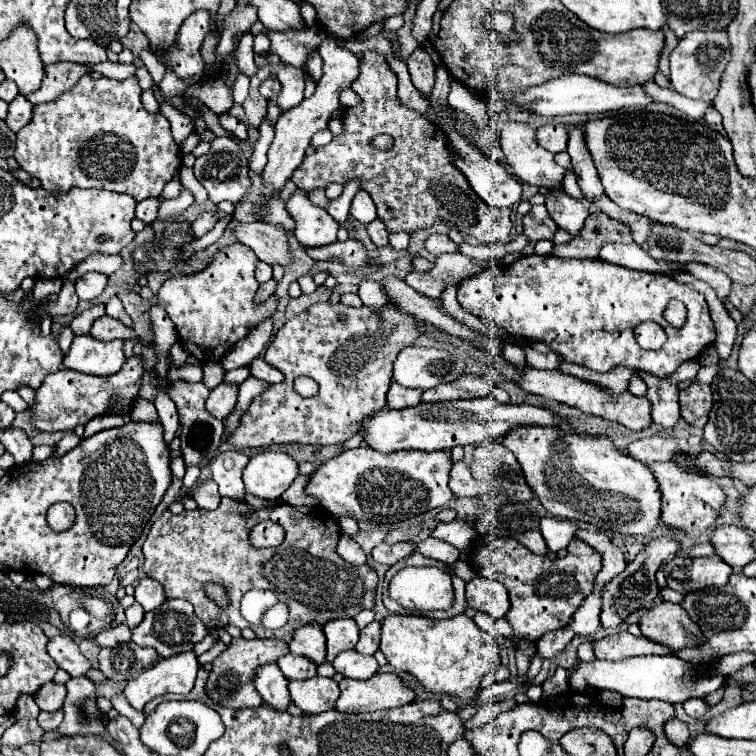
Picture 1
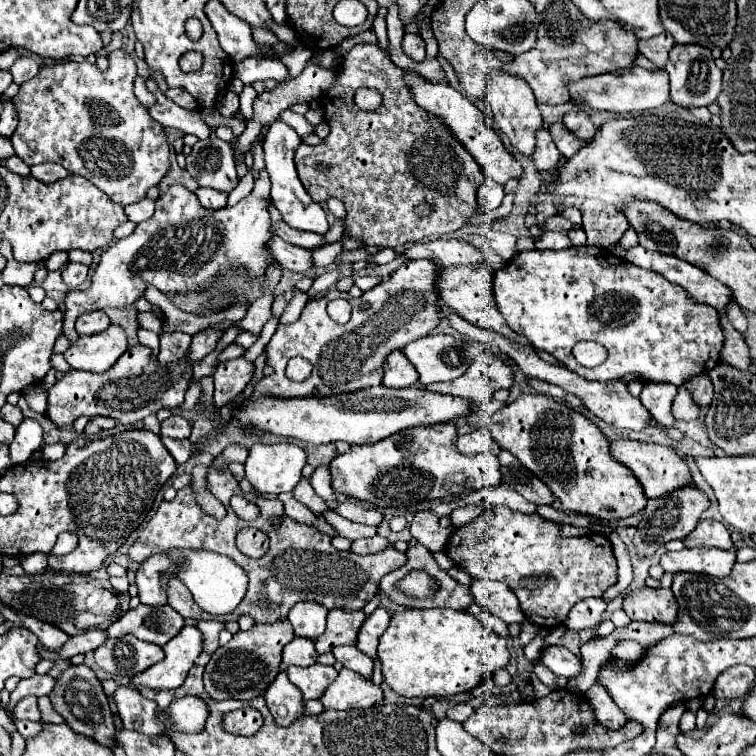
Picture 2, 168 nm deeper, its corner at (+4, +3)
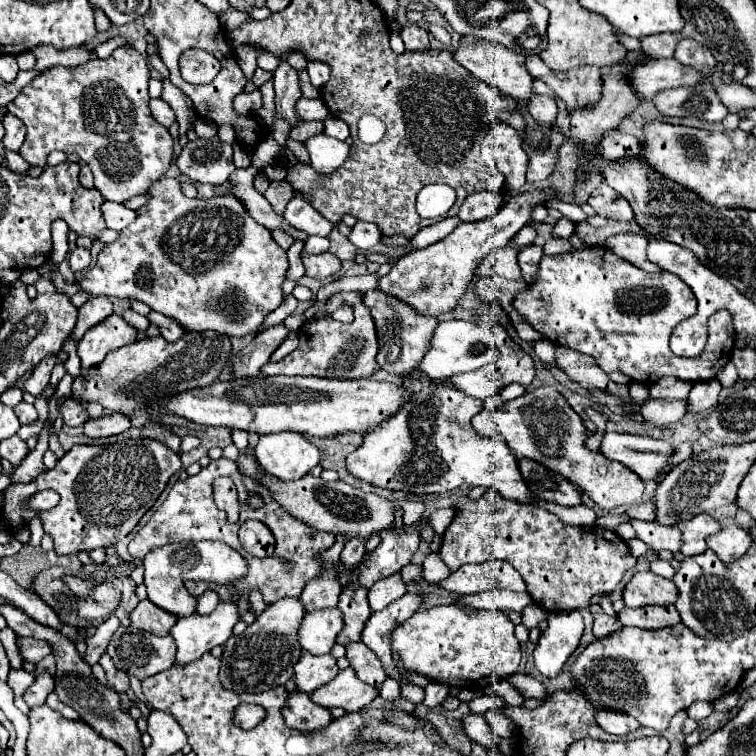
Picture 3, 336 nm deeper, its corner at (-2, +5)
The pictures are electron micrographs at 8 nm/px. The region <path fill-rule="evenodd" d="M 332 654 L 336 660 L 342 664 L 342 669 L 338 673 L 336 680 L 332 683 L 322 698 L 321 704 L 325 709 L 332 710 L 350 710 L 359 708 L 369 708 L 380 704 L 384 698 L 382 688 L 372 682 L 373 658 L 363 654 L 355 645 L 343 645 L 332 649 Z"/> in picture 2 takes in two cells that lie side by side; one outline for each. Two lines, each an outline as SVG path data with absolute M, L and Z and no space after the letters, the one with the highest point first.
M343 645L332 649L332 654L344 668L357 672L364 678L372 678L373 658L363 654L355 645Z
M342 667L319 701L325 709L343 711L376 706L383 698L382 688L371 679Z

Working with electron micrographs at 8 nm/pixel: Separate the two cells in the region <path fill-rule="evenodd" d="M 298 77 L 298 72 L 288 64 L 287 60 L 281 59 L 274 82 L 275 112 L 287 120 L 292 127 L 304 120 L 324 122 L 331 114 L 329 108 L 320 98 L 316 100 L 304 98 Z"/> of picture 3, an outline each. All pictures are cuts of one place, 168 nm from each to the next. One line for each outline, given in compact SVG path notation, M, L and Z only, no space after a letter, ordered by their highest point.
M281 59L274 82L275 112L287 120L292 127L303 122L294 110L296 102L303 94L298 77L298 72L288 64L287 60Z
M301 96L296 102L294 106L294 110L296 115L300 117L301 120L316 120L320 122L324 122L326 117L331 114L326 104L324 104L323 100L320 98L316 98L316 100L311 98L304 98Z

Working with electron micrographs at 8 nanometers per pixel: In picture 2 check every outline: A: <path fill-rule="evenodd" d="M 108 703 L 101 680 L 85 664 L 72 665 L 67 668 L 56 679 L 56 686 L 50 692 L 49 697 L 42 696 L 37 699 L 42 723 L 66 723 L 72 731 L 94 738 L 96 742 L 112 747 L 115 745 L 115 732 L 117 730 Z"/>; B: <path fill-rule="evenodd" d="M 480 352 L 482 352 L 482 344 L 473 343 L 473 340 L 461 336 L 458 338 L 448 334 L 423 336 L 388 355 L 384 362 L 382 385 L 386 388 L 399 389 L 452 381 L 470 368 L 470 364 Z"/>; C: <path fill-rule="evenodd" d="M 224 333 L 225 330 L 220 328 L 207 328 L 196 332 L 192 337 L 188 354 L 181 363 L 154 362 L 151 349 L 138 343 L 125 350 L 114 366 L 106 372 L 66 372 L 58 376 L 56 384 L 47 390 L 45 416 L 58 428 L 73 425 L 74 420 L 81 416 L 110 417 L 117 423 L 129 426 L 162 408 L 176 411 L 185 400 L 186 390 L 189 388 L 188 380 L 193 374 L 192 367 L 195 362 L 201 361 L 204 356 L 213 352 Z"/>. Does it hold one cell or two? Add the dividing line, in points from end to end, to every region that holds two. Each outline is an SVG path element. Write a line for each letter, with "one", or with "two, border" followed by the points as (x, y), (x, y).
A: two, border (49, 697), (51, 706), (65, 722)
B: two, border (402, 349), (402, 353), (418, 376), (419, 384)
C: one

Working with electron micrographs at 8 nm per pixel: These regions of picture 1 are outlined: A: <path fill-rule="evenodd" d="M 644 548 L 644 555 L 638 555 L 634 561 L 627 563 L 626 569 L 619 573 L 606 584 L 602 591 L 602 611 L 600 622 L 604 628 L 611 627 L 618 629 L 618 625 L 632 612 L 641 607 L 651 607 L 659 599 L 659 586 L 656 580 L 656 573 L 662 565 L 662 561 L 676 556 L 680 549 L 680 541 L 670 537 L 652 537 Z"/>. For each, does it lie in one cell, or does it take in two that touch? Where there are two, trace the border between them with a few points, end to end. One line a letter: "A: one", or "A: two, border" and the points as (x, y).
A: one

